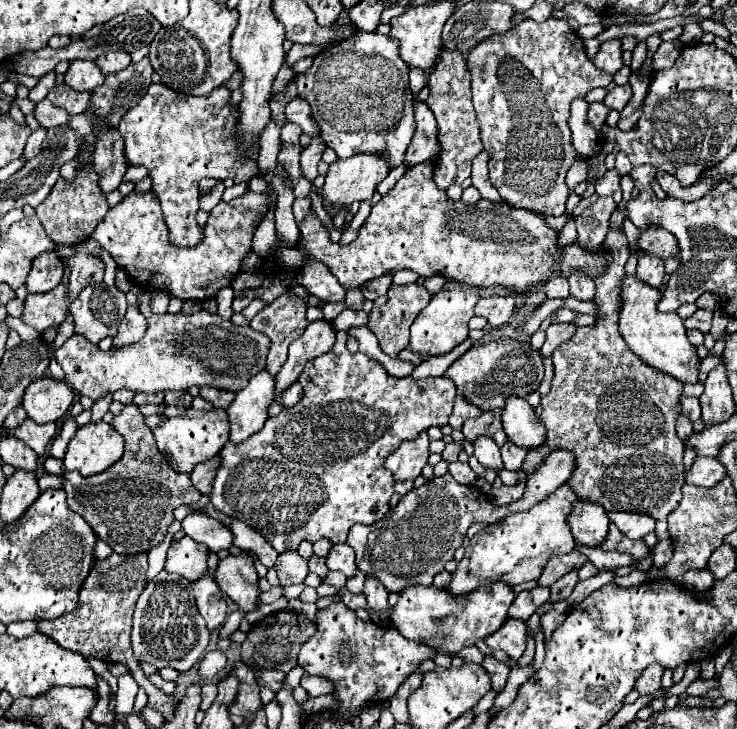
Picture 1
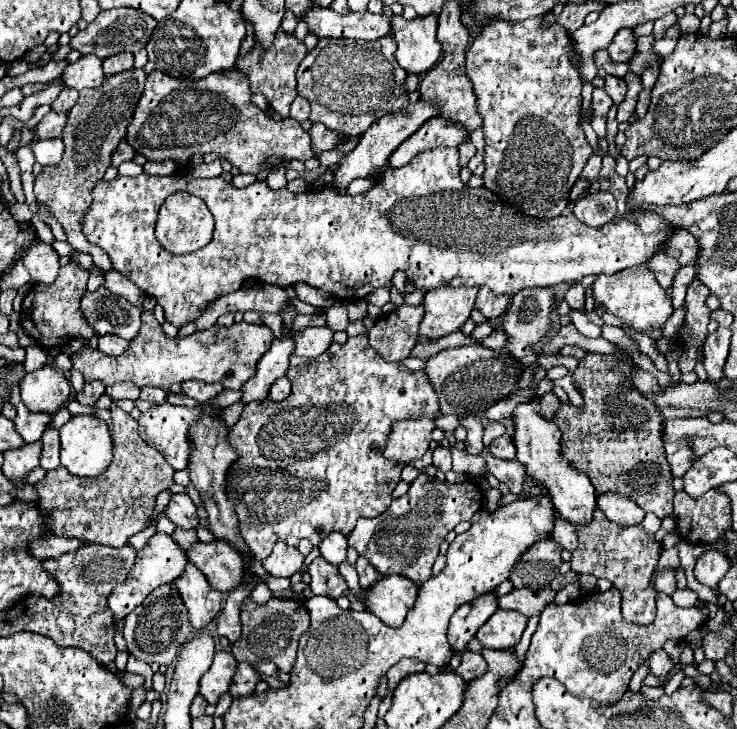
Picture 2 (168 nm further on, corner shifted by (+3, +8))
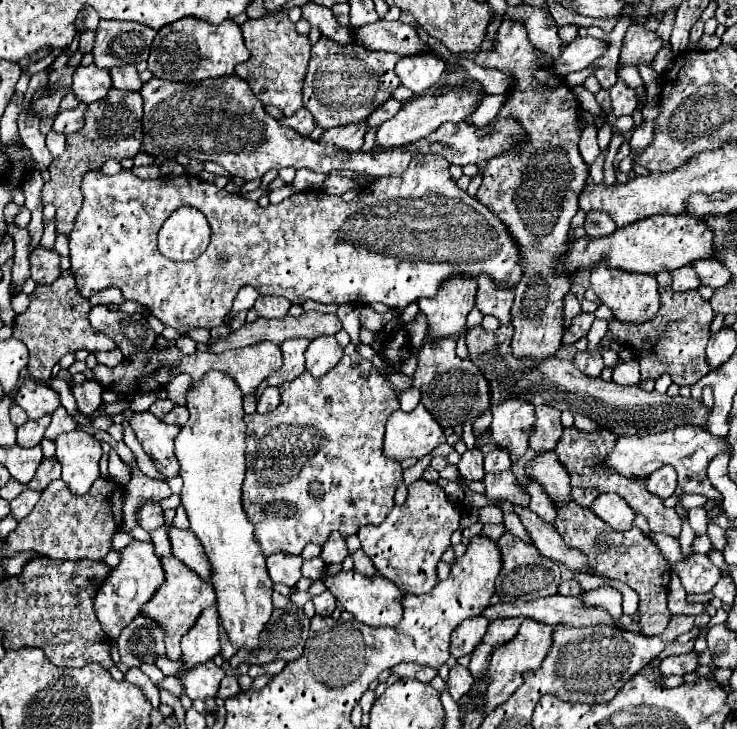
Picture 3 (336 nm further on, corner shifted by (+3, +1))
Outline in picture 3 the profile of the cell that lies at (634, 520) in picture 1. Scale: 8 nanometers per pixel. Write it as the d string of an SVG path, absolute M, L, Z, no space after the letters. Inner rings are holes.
M601 493L591 503L591 511L597 517L601 517L605 523L609 523L615 531L627 531L633 527L635 521L633 509L617 493Z

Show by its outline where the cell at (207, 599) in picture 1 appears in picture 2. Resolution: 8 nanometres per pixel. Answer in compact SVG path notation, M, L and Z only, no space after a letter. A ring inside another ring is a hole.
M187 562L187 568L173 582L173 586L181 594L189 624L195 630L205 628L221 612L221 592L213 590L207 584L207 578L191 562Z

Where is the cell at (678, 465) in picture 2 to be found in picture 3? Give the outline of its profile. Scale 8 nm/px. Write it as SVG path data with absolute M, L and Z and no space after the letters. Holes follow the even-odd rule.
M663 465L659 471L653 471L647 481L647 489L661 499L667 499L675 493L677 487L677 471L671 465Z

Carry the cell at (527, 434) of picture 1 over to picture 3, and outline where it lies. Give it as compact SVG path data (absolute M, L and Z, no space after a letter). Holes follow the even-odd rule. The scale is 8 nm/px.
M543 451L535 455L527 463L525 473L533 483L539 483L543 487L543 491L553 499L557 507L573 501L571 499L571 475L567 475L569 471L565 469L563 463L559 463L559 457L555 451Z

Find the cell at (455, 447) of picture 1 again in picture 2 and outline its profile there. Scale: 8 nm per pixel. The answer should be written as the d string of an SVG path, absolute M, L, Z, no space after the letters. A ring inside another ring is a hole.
M437 446L437 448L433 450L433 464L435 464L439 470L449 472L449 470L451 470L451 452L449 452L449 448Z

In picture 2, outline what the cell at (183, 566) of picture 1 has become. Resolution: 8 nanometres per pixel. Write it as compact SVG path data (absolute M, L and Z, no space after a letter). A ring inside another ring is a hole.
M153 534L149 538L149 542L145 544L145 548L137 552L135 566L127 574L127 580L123 584L117 584L107 598L107 604L109 604L115 620L121 620L127 614L131 614L139 604L143 604L147 594L153 592L155 588L159 588L163 584L171 584L175 578L179 578L185 564L187 564L187 556L185 556L183 548L179 548L169 534Z

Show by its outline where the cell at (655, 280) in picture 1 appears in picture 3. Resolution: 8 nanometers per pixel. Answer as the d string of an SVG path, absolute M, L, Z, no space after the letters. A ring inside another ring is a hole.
M679 267L671 271L673 277L673 291L687 291L687 289L697 289L701 285L697 273L691 267Z

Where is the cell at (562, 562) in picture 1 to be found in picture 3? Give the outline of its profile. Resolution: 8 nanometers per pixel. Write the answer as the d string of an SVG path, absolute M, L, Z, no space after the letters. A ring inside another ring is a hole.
M505 533L499 539L499 549L503 551L503 571L499 573L497 579L497 595L501 601L533 601L539 597L549 597L557 593L559 581L561 581L561 569L559 563L553 559L547 559L539 553L535 545L527 545L519 537Z

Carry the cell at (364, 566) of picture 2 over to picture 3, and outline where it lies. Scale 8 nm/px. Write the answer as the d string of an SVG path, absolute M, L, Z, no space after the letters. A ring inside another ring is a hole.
M359 549L359 551L355 551L353 555L353 563L355 563L355 571L357 573L361 573L361 575L365 575L365 577L373 577L375 573L377 573L377 569L373 567L373 563L371 563L371 559Z

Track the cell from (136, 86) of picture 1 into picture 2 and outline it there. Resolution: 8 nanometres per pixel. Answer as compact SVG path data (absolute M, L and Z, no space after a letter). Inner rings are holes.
M133 68L127 72L119 72L113 76L107 76L105 82L99 88L87 88L79 92L77 104L69 110L67 126L63 128L63 142L65 152L59 164L45 166L43 172L35 178L35 196L39 202L47 204L57 218L57 222L63 226L67 234L67 242L81 252L89 252L93 256L93 263L99 270L107 272L112 270L109 256L101 250L89 244L81 232L85 210L91 204L91 190L93 186L103 178L105 170L111 164L111 152L119 146L119 142L125 140L127 126L131 122L131 116L135 112L135 106L143 94L147 74L143 68Z

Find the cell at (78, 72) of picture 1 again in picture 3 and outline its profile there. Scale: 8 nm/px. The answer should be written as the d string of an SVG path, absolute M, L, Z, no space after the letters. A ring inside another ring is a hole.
M79 65L73 73L71 91L83 103L93 103L103 99L109 87L111 87L111 77L107 69L99 69L95 65Z

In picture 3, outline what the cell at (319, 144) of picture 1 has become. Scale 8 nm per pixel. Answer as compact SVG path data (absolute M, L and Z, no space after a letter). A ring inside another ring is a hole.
M357 123L357 125L347 125L347 127L335 127L327 129L321 135L321 143L333 145L341 151L359 151L363 145L363 135L367 131L367 123Z

